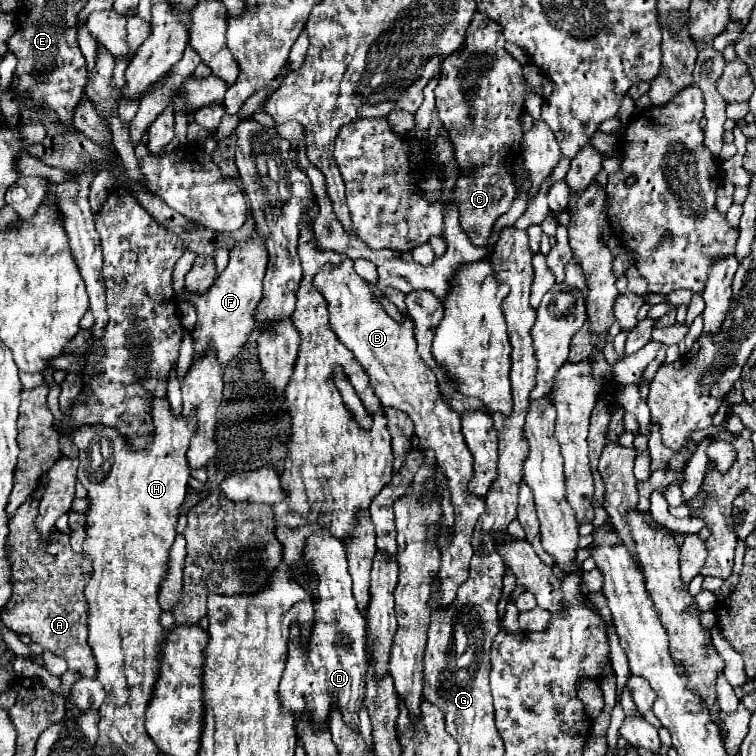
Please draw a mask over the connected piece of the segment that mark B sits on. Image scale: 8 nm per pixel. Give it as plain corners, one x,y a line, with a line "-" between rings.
344,256
340,266
326,264
314,278
316,288
328,302
330,310
330,328
338,336
338,340
356,356
362,364
366,374
370,376
370,384
384,406
398,408
414,422
414,434
418,436
420,448
434,450
438,472
448,478
448,490
452,496
452,508
456,514
454,534
442,534
438,538
442,552
442,566
438,577
441,582
439,605
450,606
456,599
460,584
468,580
470,562
468,558
474,554
470,540
476,528
480,514
484,514
482,498
476,498
468,490
468,482
472,480
474,466
472,454
464,442
460,430
460,414
456,414
450,404
444,400
442,392
438,390
438,380
434,372
424,364
424,360
416,352
416,338
414,338
414,322
404,318
404,324
394,322
370,294
370,284
364,282
352,268
352,260

